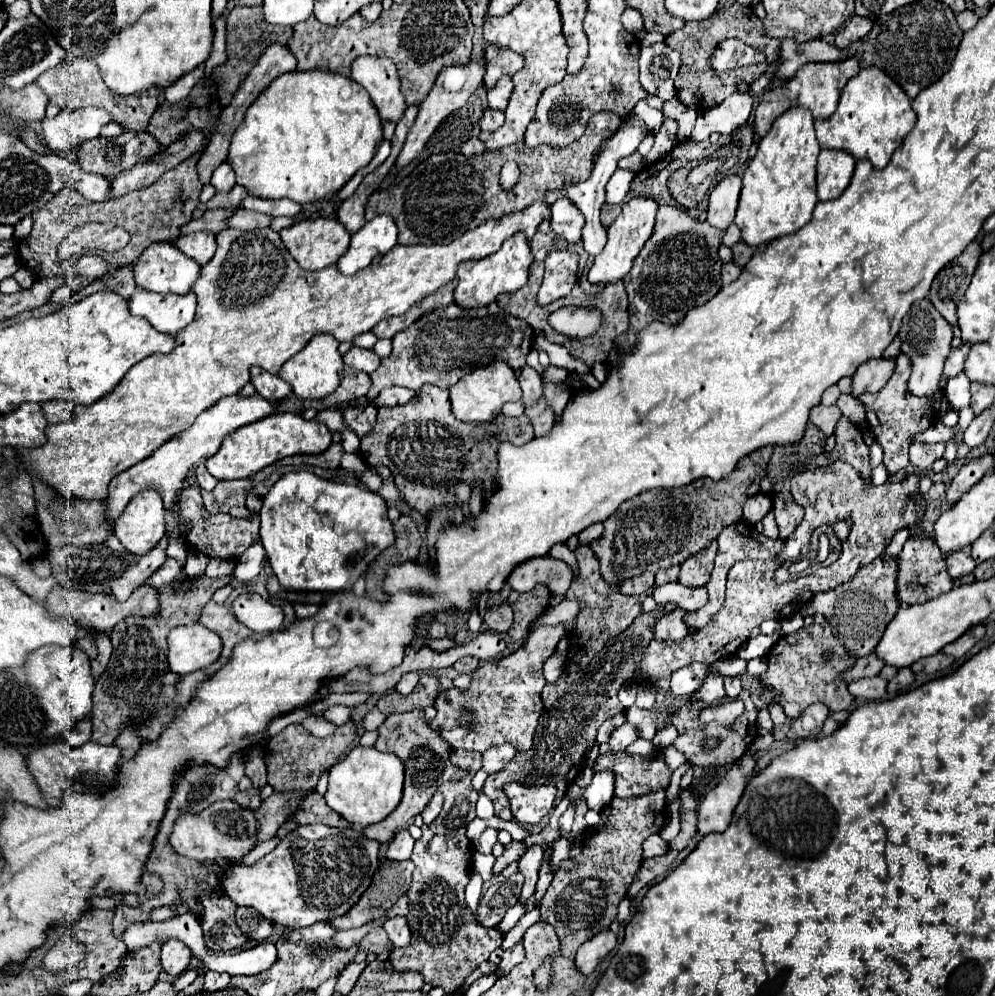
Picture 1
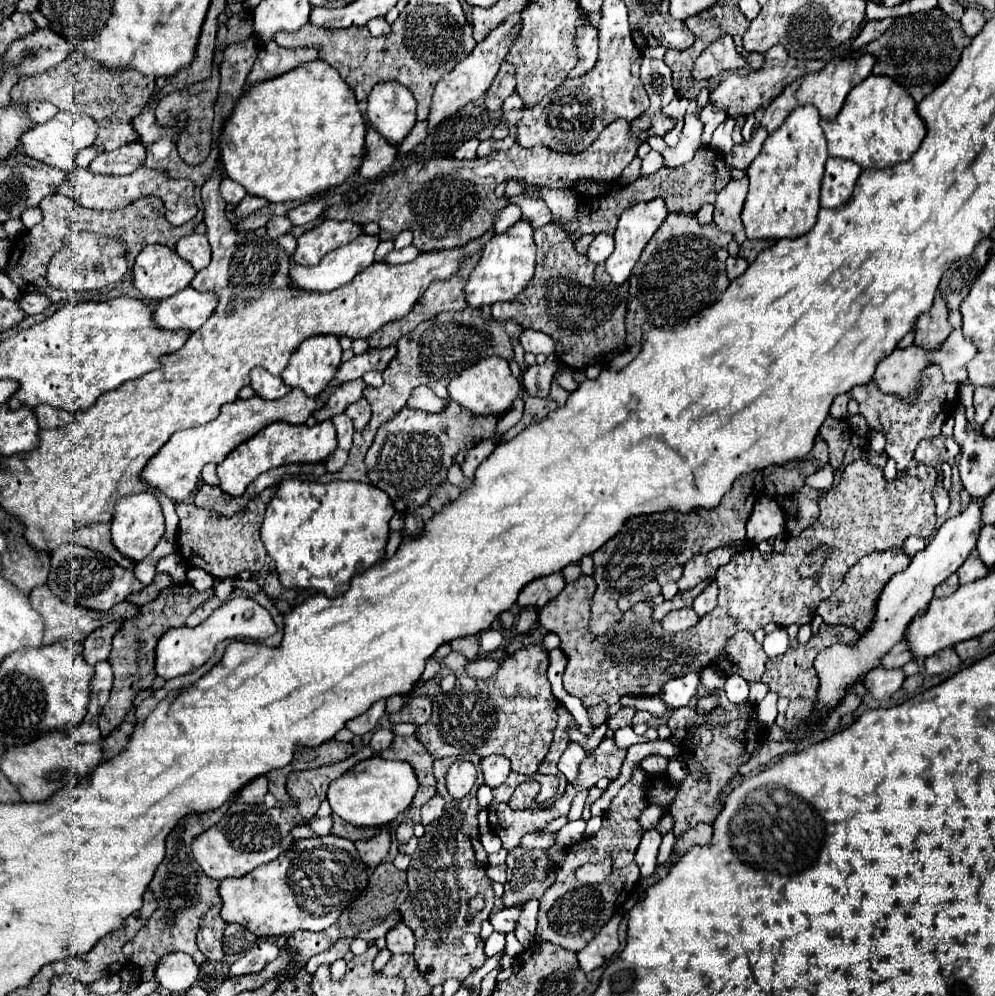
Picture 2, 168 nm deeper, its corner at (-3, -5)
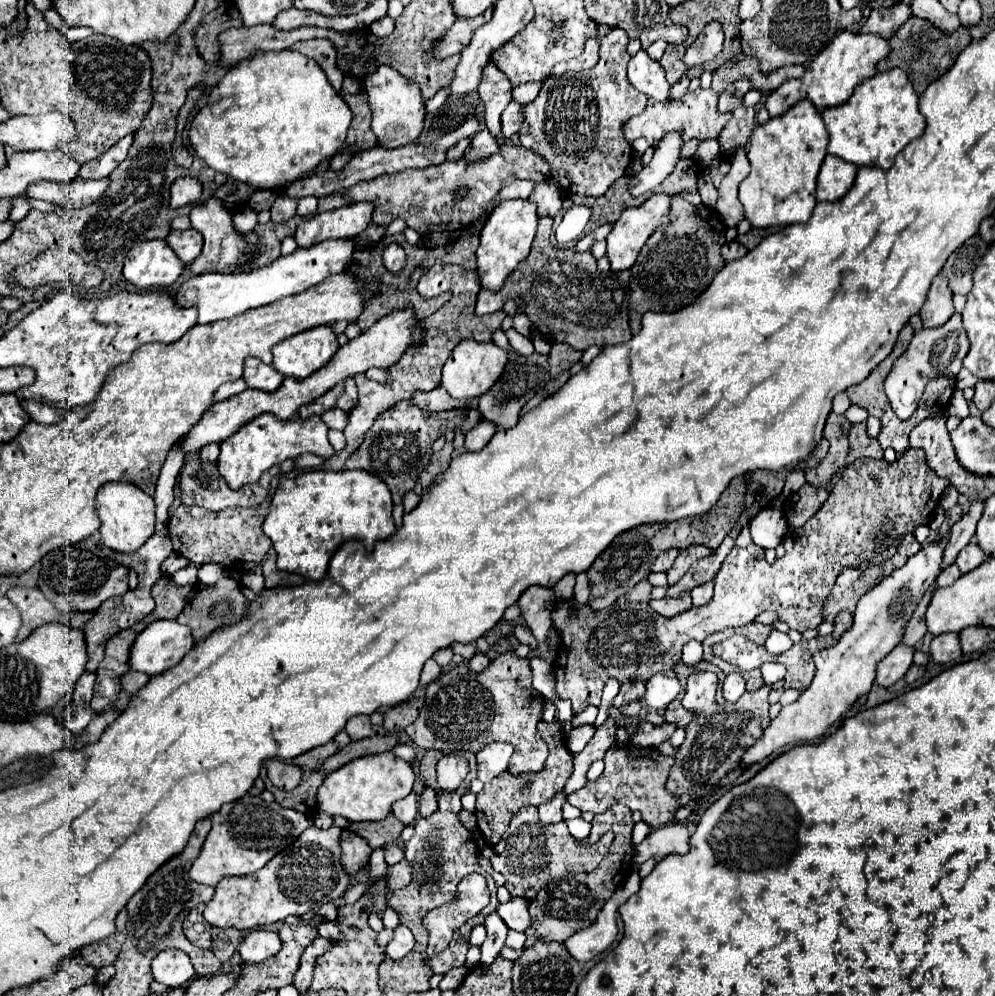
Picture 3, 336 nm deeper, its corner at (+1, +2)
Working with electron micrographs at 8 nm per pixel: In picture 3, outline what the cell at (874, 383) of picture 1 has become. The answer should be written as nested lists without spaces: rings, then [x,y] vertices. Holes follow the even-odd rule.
[[[955,312],[943,326],[927,330],[921,328],[913,334],[907,350],[895,360],[891,372],[885,378],[885,394],[901,420],[907,420],[923,395],[927,380],[937,376],[957,376],[961,370],[961,360],[969,352],[969,340],[961,326],[961,316]]]

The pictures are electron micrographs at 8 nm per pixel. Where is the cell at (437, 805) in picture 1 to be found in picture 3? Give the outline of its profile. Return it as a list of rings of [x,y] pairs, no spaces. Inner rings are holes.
[[[425,788],[423,794],[419,796],[419,814],[423,818],[431,816],[437,810],[437,794],[433,788]]]

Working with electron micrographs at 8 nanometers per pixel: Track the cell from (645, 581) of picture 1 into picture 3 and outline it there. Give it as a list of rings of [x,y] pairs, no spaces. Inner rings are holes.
[[[641,580],[629,594],[627,594],[627,600],[633,600],[633,602],[649,602],[651,600],[651,584],[647,580]]]

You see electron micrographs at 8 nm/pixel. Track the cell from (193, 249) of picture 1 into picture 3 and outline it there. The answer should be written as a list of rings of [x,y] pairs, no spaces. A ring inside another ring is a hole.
[[[193,228],[183,232],[173,230],[165,240],[185,264],[191,264],[201,254],[201,248],[203,248],[203,236]]]

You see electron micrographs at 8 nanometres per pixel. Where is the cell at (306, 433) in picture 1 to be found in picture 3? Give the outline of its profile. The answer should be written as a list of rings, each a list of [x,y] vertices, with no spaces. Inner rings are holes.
[[[261,414],[221,444],[217,468],[225,478],[227,486],[231,490],[237,490],[245,484],[257,482],[265,470],[287,458],[299,458],[305,452],[311,452],[321,458],[331,458],[335,450],[327,438],[327,432],[327,424],[317,416],[309,420],[281,420],[273,414]]]

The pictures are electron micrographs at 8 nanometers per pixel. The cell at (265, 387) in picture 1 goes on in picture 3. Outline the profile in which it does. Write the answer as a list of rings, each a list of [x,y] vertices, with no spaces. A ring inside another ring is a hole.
[[[247,358],[245,360],[245,372],[243,372],[243,380],[247,382],[249,388],[257,388],[257,390],[277,390],[283,382],[283,376],[273,368],[263,364],[257,358]]]

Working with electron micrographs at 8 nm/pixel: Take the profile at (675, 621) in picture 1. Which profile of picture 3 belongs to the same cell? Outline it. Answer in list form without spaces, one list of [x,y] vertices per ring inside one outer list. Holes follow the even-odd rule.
[[[683,592],[679,598],[671,598],[671,600],[651,600],[649,606],[661,614],[661,616],[679,616],[681,612],[687,612],[693,604],[691,604],[691,596],[689,592]]]

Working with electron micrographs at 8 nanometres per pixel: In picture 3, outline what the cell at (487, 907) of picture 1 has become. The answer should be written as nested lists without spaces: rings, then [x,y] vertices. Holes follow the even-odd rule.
[[[521,808],[521,812],[517,812],[517,816],[513,816],[509,824],[509,832],[505,832],[501,842],[493,846],[495,854],[491,858],[491,864],[495,872],[505,874],[505,888],[511,892],[511,896],[533,900],[533,896],[553,880],[567,878],[579,872],[593,872],[609,852],[611,842],[613,832],[605,832],[605,836],[597,844],[579,846],[577,840],[567,832],[565,822],[545,826],[537,818],[537,808]]]

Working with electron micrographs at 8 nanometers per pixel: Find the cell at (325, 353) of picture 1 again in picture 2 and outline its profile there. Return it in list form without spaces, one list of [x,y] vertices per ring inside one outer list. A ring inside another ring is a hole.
[[[337,335],[309,337],[291,355],[281,379],[289,387],[299,387],[307,397],[317,397],[333,379],[341,363],[341,345]]]

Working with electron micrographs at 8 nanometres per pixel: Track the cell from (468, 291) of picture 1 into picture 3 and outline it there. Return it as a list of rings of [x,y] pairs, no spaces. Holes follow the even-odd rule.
[[[507,200],[501,202],[489,220],[485,222],[485,228],[481,230],[481,244],[477,250],[477,274],[481,288],[487,290],[501,290],[509,274],[517,268],[519,262],[523,262],[529,256],[531,242],[535,238],[537,228],[537,206],[529,200]]]

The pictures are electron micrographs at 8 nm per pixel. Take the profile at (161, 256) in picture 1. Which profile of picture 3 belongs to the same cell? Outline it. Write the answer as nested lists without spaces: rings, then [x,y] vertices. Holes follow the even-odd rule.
[[[145,240],[133,246],[125,256],[123,278],[139,290],[171,286],[185,264],[165,240]]]

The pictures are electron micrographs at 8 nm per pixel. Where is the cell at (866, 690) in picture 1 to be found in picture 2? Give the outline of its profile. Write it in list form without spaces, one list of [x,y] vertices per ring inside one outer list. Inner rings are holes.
[[[877,667],[865,677],[865,687],[875,699],[889,699],[905,681],[903,669]]]

